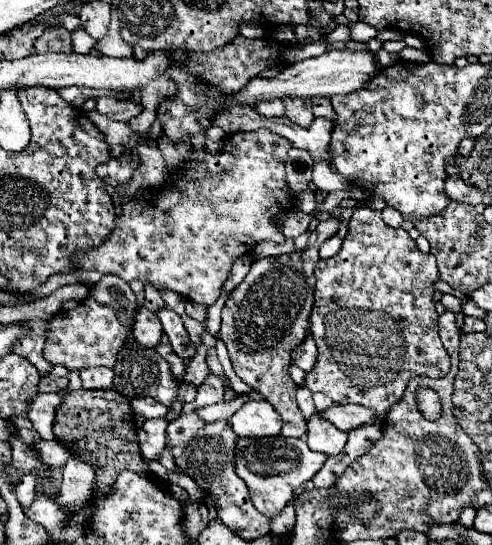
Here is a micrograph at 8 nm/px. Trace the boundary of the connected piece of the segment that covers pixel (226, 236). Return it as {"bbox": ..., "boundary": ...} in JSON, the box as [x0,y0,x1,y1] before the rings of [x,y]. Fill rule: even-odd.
{"bbox":[75,129,295,307],"boundary":[[[257,129],[247,133],[227,135],[215,155],[207,153],[205,159],[195,159],[189,153],[179,171],[171,171],[165,183],[157,189],[151,189],[145,197],[133,197],[123,201],[121,215],[115,217],[115,229],[111,237],[99,249],[87,249],[79,261],[75,261],[75,271],[79,281],[85,285],[95,285],[103,275],[117,275],[123,281],[131,283],[139,279],[151,283],[157,291],[173,291],[189,301],[211,307],[221,295],[221,287],[231,273],[235,259],[251,253],[255,245],[263,241],[283,243],[285,237],[275,225],[275,217],[287,209],[295,207],[291,197],[287,177],[285,177],[285,159],[291,143],[269,129]]]}

